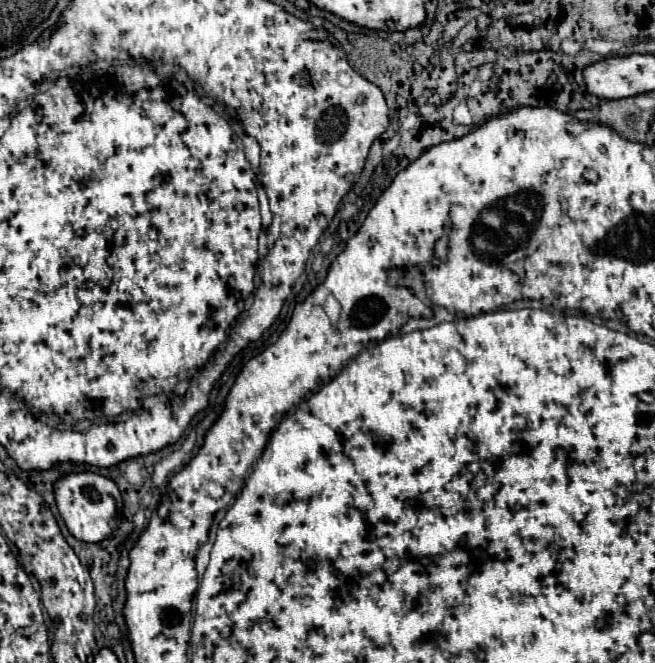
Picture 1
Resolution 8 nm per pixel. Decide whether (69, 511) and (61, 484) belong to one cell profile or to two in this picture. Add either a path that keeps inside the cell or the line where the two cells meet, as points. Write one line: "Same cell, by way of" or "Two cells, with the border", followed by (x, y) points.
Same cell, by way of (64, 498)

